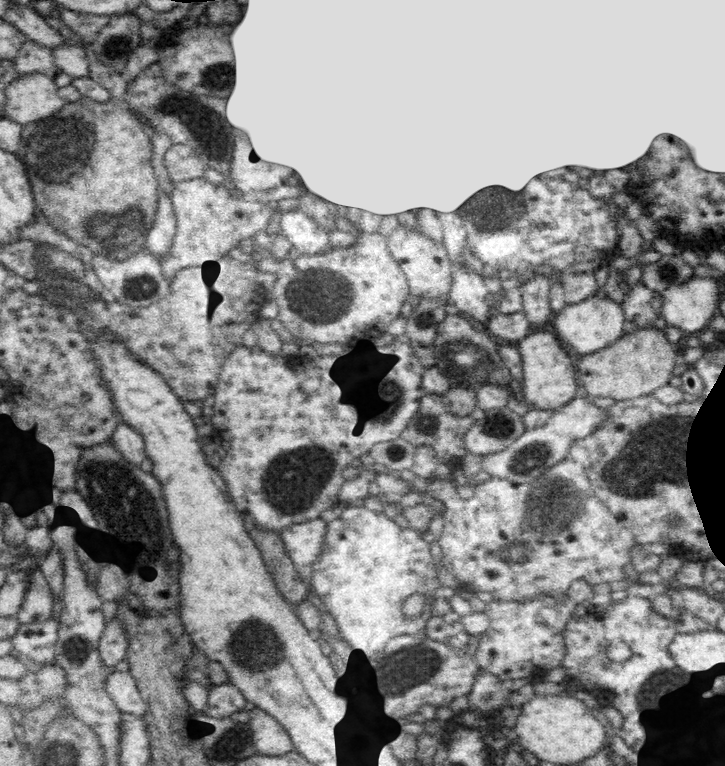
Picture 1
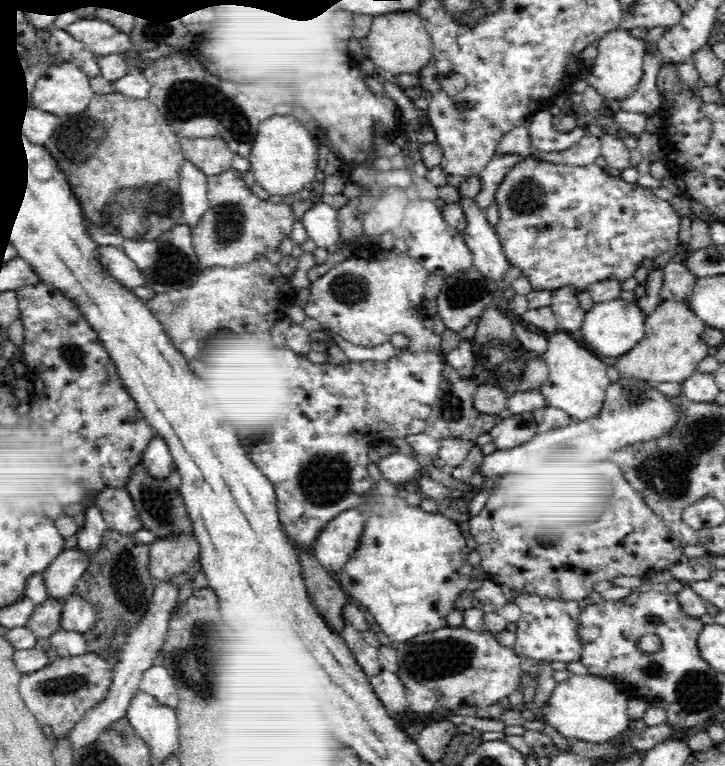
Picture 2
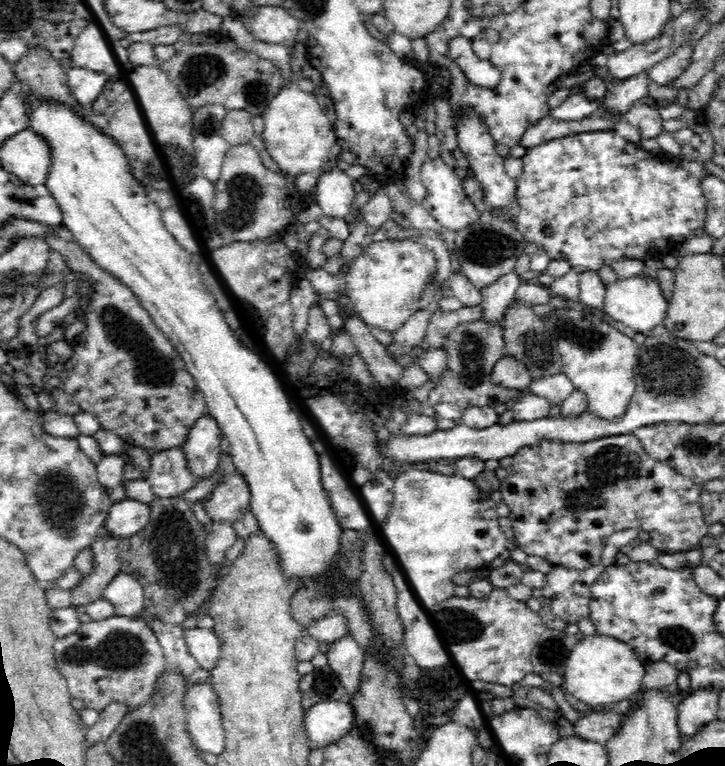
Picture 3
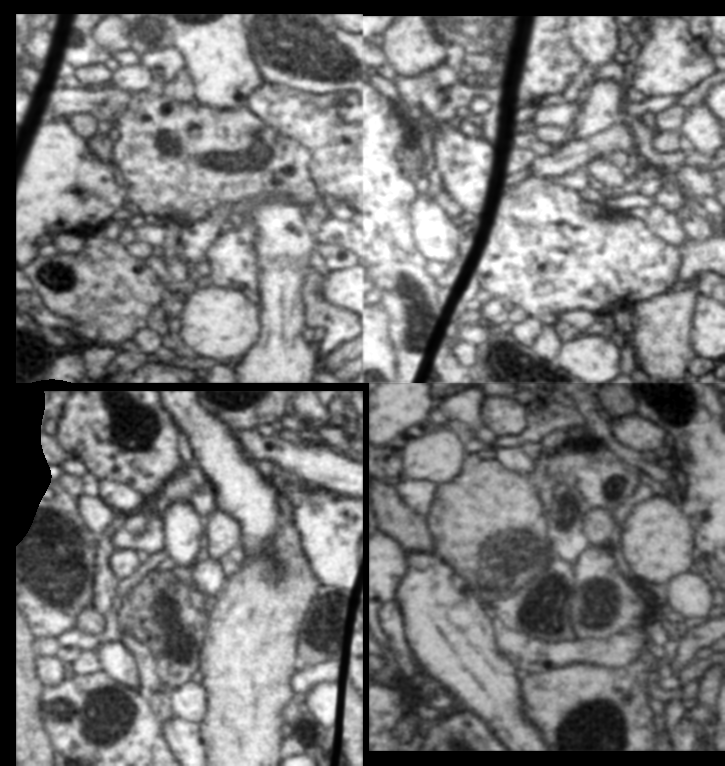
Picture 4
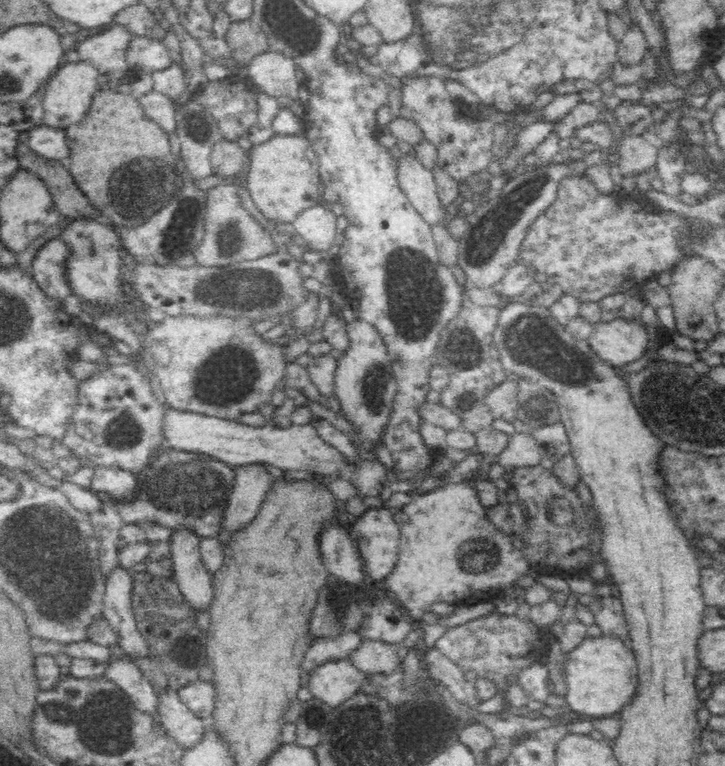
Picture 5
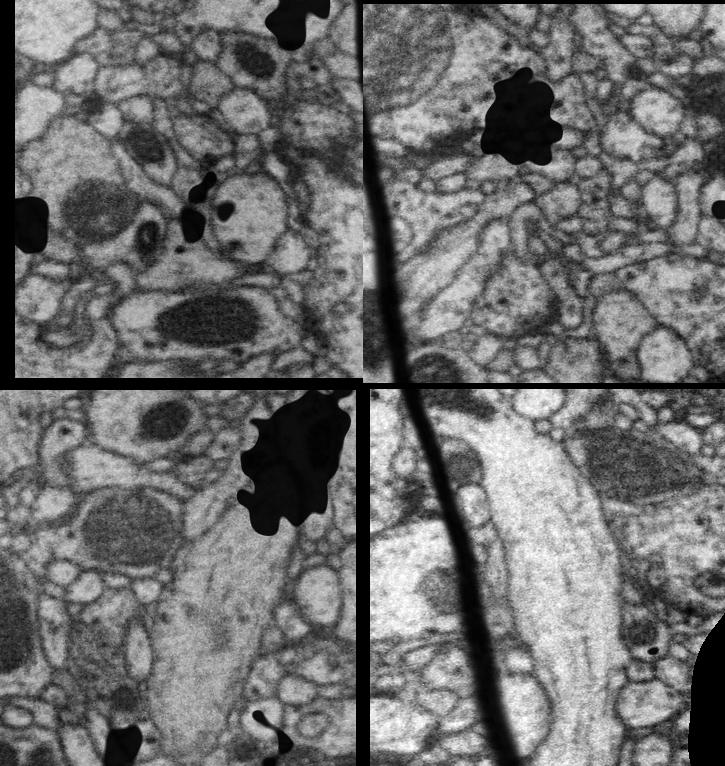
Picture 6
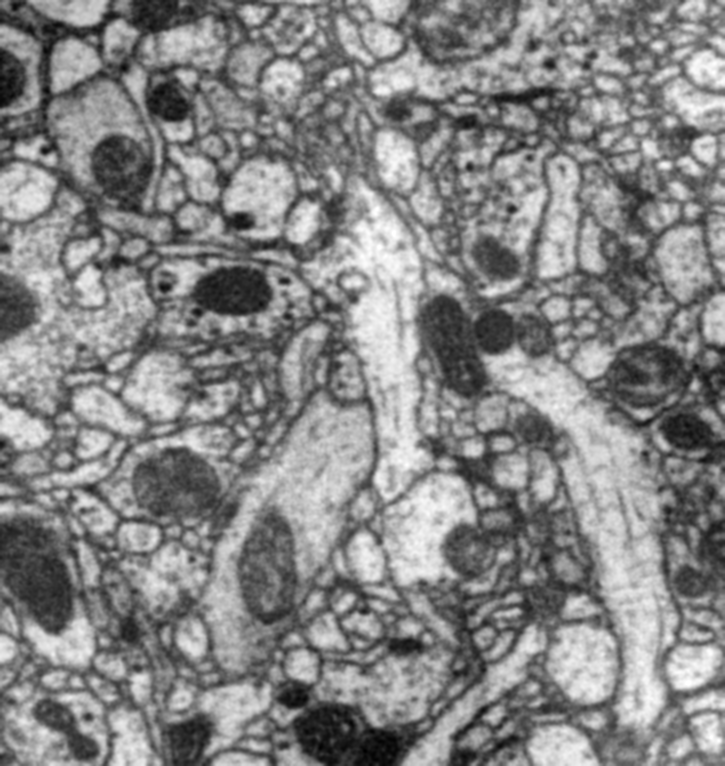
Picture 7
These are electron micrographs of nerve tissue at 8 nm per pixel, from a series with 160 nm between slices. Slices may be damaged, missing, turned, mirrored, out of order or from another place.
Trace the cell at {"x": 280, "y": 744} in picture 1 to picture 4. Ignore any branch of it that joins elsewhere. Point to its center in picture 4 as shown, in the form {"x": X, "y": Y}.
{"x": 326, "y": 701}

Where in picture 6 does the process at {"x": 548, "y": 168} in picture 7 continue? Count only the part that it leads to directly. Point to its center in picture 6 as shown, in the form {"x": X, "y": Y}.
{"x": 448, "y": 312}

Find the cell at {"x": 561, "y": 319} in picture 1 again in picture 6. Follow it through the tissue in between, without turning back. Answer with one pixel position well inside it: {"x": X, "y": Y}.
{"x": 540, "y": 396}

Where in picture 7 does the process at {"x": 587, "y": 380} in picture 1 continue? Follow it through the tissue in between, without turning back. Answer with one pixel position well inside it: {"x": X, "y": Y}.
{"x": 685, "y": 268}

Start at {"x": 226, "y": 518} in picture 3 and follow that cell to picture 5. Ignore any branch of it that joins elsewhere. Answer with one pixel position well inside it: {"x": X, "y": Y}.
{"x": 252, "y": 484}

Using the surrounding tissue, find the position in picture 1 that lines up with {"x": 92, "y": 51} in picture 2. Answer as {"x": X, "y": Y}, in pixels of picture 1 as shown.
{"x": 63, "y": 58}

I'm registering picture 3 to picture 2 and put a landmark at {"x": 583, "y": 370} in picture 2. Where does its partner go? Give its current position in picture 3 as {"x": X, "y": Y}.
{"x": 609, "y": 337}

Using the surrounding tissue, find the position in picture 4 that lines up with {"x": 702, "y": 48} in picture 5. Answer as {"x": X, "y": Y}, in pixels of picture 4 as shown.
{"x": 681, "y": 77}

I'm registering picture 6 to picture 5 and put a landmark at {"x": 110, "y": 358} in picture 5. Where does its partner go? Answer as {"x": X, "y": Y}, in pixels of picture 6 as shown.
{"x": 50, "y": 399}

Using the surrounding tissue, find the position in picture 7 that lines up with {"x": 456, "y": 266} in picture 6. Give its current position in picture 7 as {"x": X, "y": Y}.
{"x": 530, "y": 223}

